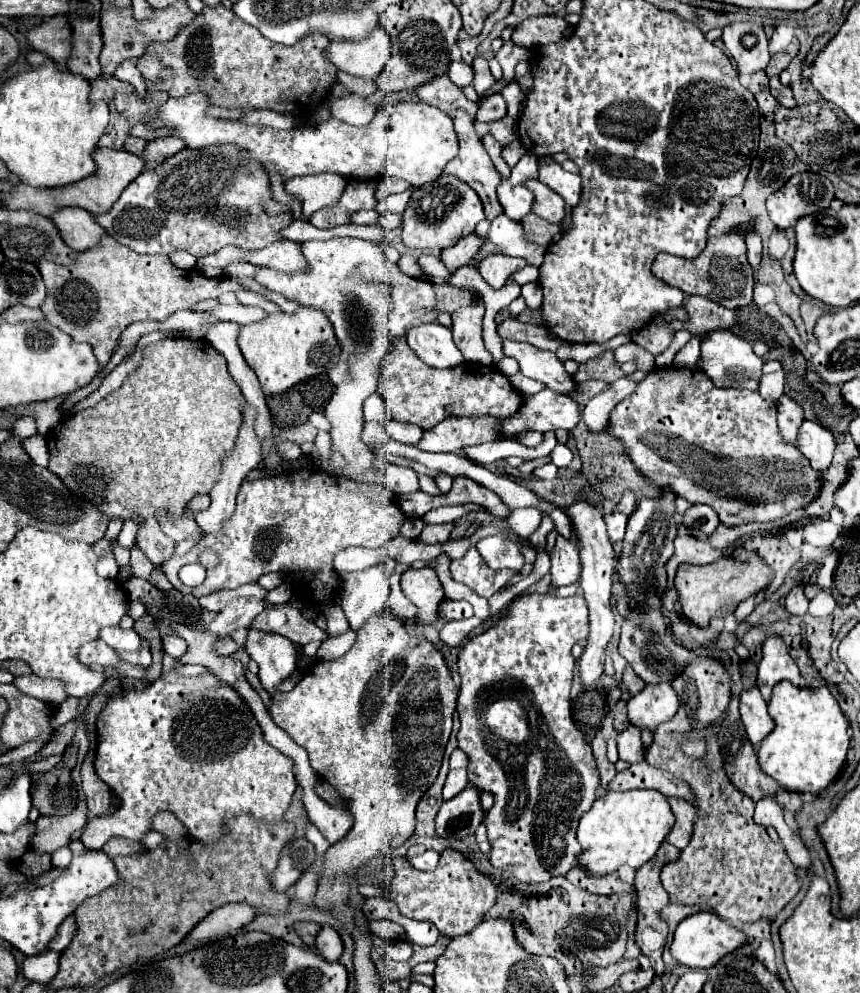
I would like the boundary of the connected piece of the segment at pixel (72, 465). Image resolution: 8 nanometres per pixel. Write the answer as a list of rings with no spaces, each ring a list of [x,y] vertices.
[[[168,337],[168,339],[162,339],[158,343],[152,343],[148,347],[144,347],[142,351],[142,361],[138,363],[136,371],[132,375],[128,375],[126,383],[122,387],[118,387],[116,391],[108,393],[100,403],[96,403],[94,407],[86,409],[86,411],[78,411],[74,413],[72,417],[66,417],[62,423],[58,423],[48,435],[46,435],[46,441],[48,441],[48,451],[50,451],[50,463],[48,463],[48,469],[52,473],[56,473],[70,489],[72,493],[76,495],[82,495],[86,499],[90,499],[104,515],[108,515],[110,519],[114,517],[122,517],[122,519],[134,519],[134,521],[140,521],[140,531],[136,535],[136,545],[146,553],[146,557],[154,563],[154,565],[162,565],[172,553],[174,553],[174,547],[176,547],[176,541],[170,539],[162,529],[160,529],[160,523],[158,519],[154,517],[154,511],[156,509],[162,509],[166,507],[168,511],[172,511],[172,517],[178,517],[186,508],[186,503],[196,495],[196,493],[208,493],[214,483],[216,483],[216,475],[220,473],[220,463],[224,457],[228,457],[228,451],[232,451],[234,443],[236,443],[236,435],[238,435],[238,429],[240,429],[240,403],[244,401],[242,393],[240,393],[240,387],[236,387],[234,379],[230,377],[228,369],[226,369],[226,359],[212,347],[208,345],[206,341],[192,341],[192,339],[186,339],[186,337]]]

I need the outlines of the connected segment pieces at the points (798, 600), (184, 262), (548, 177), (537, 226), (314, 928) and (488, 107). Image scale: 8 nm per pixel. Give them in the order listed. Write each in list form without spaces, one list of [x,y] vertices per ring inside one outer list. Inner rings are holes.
[[[794,587],[786,595],[786,609],[790,615],[804,615],[808,611],[808,599],[804,597],[802,587]]]
[[[176,249],[176,251],[172,251],[168,257],[170,257],[170,261],[172,261],[176,267],[182,267],[182,269],[194,267],[194,255],[190,255],[188,251]]]
[[[552,157],[538,159],[538,179],[556,191],[566,201],[566,205],[576,207],[580,201],[580,175],[564,171]]]
[[[530,213],[528,219],[522,225],[524,225],[524,231],[526,231],[528,239],[538,243],[538,245],[542,245],[542,247],[548,247],[552,241],[560,239],[560,235],[562,235],[562,227],[560,225],[544,223],[544,219],[536,217],[534,213]]]
[[[296,923],[294,929],[296,929],[298,937],[304,941],[304,945],[312,949],[314,947],[314,939],[320,933],[320,925],[316,925],[316,923]]]
[[[494,93],[494,95],[484,97],[484,99],[478,101],[476,121],[490,123],[490,121],[498,121],[502,117],[506,117],[506,103],[504,103],[500,93]]]

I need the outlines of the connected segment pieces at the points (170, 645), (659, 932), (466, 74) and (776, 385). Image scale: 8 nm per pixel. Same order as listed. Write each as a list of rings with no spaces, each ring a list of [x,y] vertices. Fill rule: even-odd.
[[[168,635],[168,637],[164,637],[164,639],[162,639],[162,645],[164,645],[164,651],[166,651],[170,657],[174,657],[174,659],[180,659],[180,657],[186,653],[186,649],[188,649],[186,641],[184,641],[182,637],[178,637],[178,635]]]
[[[664,841],[664,843],[660,845],[660,851],[656,853],[656,857],[654,857],[650,863],[646,863],[644,867],[638,869],[638,871],[636,871],[636,879],[634,879],[634,889],[636,889],[636,893],[638,893],[638,901],[636,901],[636,913],[638,913],[636,943],[638,943],[638,947],[642,949],[642,953],[650,959],[650,967],[654,969],[654,973],[656,973],[658,977],[662,977],[664,971],[666,971],[666,969],[664,969],[664,963],[662,963],[662,949],[664,949],[666,933],[668,933],[668,925],[662,923],[662,919],[658,917],[658,913],[660,913],[660,911],[668,905],[668,901],[670,901],[668,893],[666,893],[664,887],[662,887],[660,871],[662,871],[662,867],[664,867],[666,861],[674,861],[678,855],[680,855],[680,849],[676,849],[674,845],[670,845],[670,843]]]
[[[452,61],[452,63],[450,63],[450,69],[448,69],[448,77],[450,77],[458,87],[470,85],[470,83],[472,83],[472,67],[466,65],[464,61]]]
[[[776,371],[770,375],[764,375],[760,379],[760,389],[758,393],[766,399],[766,401],[778,401],[782,397],[782,389],[784,389],[784,371]]]

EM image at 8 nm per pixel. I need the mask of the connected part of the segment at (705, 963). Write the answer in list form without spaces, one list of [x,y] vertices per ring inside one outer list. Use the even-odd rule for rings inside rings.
[[[698,911],[678,923],[678,927],[674,931],[674,941],[670,945],[670,953],[680,965],[698,969],[698,967],[712,967],[716,961],[720,961],[724,955],[732,953],[742,943],[746,943],[746,935],[740,929],[728,925],[712,911]]]

